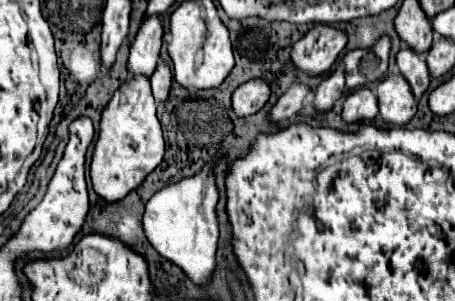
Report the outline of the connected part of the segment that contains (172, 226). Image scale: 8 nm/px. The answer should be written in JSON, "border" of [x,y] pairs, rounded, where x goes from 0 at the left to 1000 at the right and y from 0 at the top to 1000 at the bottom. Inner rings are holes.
{"border":[[[462,535],[426,588],[409,588],[391,608],[365,615],[343,635],[321,674],[321,708],[312,728],[312,761],[334,821],[378,874],[387,874],[431,947],[462,934],[475,887],[475,814],[479,814],[479,741],[475,741],[475,674],[479,621],[470,595],[470,561],[479,535]]]}

